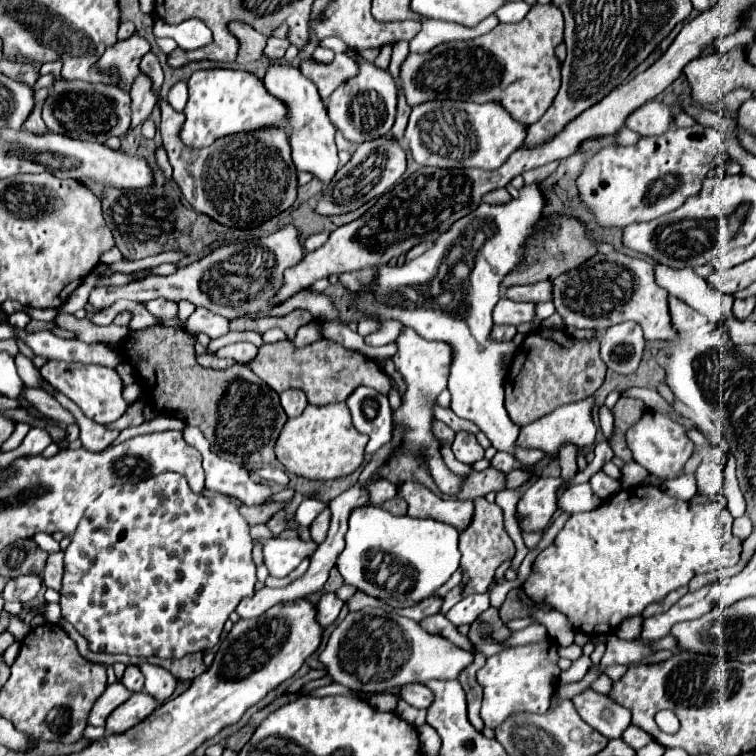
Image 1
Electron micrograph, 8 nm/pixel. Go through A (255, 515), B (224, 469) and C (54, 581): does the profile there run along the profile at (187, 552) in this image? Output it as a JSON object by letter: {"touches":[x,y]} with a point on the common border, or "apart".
{"A":{"touches":[243,516]},"B":{"touches":[224,495]},"C":{"touches":[63,570]}}

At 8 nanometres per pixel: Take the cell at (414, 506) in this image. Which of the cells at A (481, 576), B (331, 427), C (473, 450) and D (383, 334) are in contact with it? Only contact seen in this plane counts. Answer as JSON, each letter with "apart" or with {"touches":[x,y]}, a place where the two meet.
{"A":{"touches":[471,517]},"B":"apart","C":"apart","D":"apart"}

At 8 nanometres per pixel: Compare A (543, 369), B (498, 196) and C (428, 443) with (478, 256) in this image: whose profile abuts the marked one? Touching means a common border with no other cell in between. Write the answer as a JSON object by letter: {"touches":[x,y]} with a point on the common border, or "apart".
{"A":{"touches":[511,418]},"B":{"touches":[496,204]},"C":{"touches":[436,340]}}

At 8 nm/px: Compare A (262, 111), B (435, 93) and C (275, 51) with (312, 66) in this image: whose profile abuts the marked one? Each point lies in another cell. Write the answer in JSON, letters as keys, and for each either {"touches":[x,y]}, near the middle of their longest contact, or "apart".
{"A":"apart","B":"apart","C":"apart"}

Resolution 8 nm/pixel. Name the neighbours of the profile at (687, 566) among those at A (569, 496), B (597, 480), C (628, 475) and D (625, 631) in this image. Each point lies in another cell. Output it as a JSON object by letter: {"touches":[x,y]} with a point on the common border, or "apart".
{"A":{"touches":[588,510]},"B":{"touches":[612,495]},"C":{"touches":[632,485]},"D":{"touches":[624,619]}}

